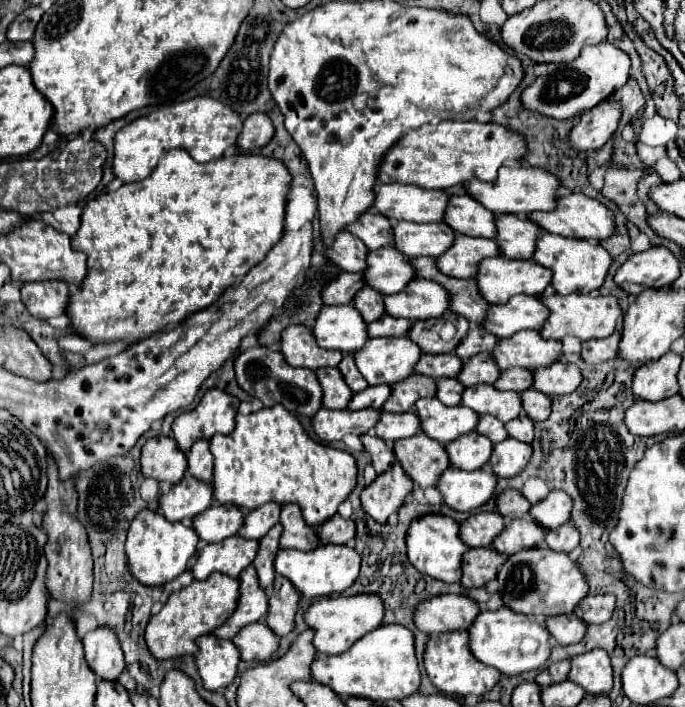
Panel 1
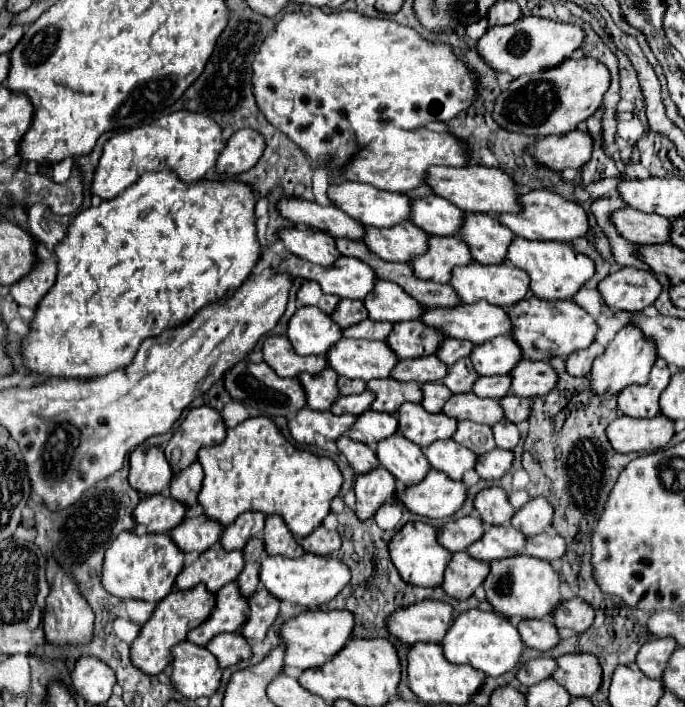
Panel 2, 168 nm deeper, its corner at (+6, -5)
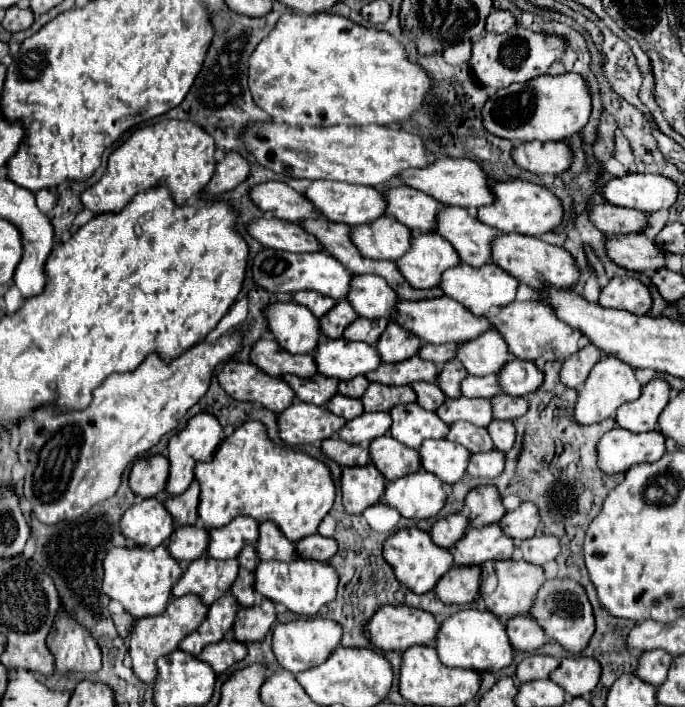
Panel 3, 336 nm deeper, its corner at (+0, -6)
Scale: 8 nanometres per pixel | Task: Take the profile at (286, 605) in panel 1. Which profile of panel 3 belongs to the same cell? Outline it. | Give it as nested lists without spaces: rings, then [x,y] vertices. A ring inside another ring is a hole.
[[[264,598],[256,606],[240,608],[238,620],[234,624],[234,638],[244,644],[262,640],[268,634],[274,620],[276,620],[276,608],[272,600]]]

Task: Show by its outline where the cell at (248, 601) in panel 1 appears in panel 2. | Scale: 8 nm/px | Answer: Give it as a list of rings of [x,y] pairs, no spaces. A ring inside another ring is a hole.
[[[228,583],[216,593],[216,605],[212,615],[200,627],[192,629],[186,641],[204,647],[212,637],[220,633],[234,633],[244,625],[246,611],[248,611],[248,603],[240,595],[238,585]]]

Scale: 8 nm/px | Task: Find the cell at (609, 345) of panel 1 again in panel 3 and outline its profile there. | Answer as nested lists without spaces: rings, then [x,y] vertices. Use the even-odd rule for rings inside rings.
[[[594,344],[584,346],[580,352],[576,352],[574,356],[570,356],[564,362],[564,366],[560,370],[560,380],[570,388],[580,390],[592,370],[592,366],[598,362],[600,354],[602,354],[602,350],[596,348]]]

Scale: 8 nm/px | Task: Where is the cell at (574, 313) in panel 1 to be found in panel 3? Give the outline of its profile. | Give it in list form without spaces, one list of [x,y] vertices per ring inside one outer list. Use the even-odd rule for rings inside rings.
[[[512,302],[500,308],[498,312],[492,312],[488,318],[494,324],[494,328],[504,336],[512,356],[520,360],[540,360],[540,358],[542,360],[566,360],[568,356],[580,350],[578,340],[582,338],[582,332],[562,322],[550,304]]]

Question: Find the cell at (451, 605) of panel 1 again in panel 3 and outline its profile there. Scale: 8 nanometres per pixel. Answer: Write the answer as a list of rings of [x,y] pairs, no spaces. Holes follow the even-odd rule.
[[[386,606],[368,624],[370,642],[380,650],[404,652],[412,646],[430,646],[436,640],[440,622],[434,614],[410,606]]]

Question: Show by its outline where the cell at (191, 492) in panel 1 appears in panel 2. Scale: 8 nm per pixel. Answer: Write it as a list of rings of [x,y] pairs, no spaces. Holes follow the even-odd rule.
[[[148,495],[134,509],[136,525],[144,525],[148,533],[170,533],[186,515],[186,507],[168,495]]]

